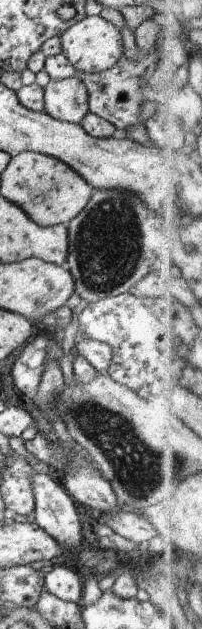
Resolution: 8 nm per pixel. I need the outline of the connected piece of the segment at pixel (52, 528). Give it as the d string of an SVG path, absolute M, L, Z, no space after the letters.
M53 474L30 476L36 501L36 524L56 539L61 550L77 548L84 541L80 516L61 479Z

